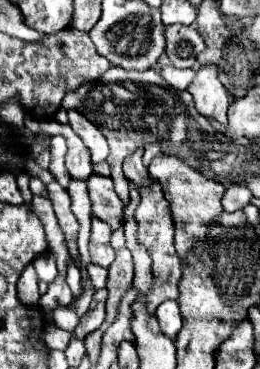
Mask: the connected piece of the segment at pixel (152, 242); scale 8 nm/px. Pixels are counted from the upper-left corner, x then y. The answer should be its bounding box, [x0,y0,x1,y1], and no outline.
[136,178,182,306]

